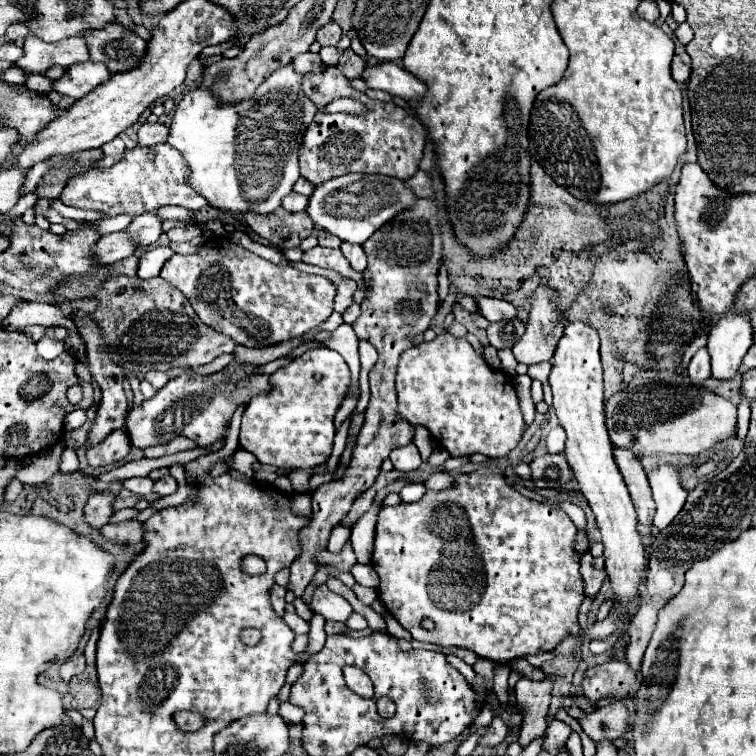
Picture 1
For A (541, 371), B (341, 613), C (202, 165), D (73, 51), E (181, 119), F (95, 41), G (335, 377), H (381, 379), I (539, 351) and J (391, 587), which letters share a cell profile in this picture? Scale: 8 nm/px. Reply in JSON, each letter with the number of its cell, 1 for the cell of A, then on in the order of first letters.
{"A":1,"B":2,"C":3,"D":4,"E":3,"F":5,"G":6,"H":7,"I":8,"J":9}

